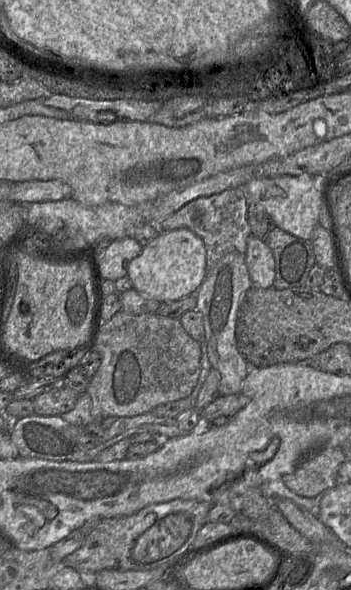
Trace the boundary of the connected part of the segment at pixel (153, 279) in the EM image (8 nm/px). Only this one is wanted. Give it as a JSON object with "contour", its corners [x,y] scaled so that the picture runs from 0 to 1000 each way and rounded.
{"contour":[[[513,386],[456,395],[365,449],[362,468],[407,502],[484,512],[558,498],[590,466],[587,420],[550,392]]]}

